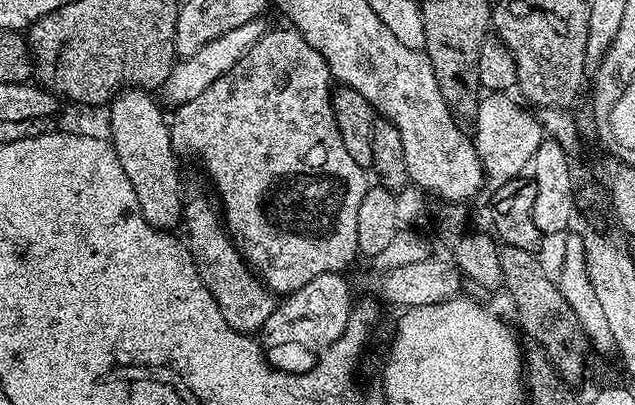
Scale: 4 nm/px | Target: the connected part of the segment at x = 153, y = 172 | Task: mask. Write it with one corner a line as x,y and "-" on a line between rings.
124,89
112,100
108,111
108,123
112,126
110,142
134,185
134,197
142,209
142,217
151,227
171,232
182,223
185,200
180,199
180,171
176,168
178,152
172,147
169,120
164,119
153,96
143,89

